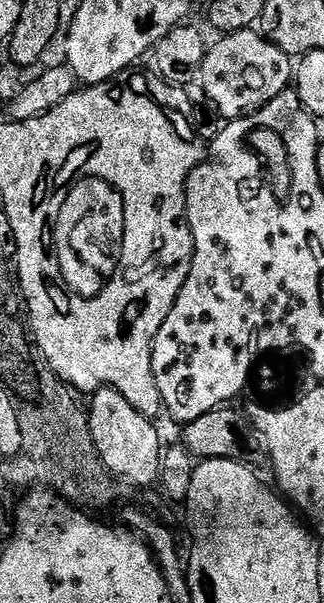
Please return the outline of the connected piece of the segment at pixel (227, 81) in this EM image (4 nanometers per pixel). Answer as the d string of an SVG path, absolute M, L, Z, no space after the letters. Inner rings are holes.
M257 29L241 30L217 40L215 46L213 43L207 49L202 61L200 83L207 100L218 109L219 119L233 120L257 114L291 85L291 59Z

